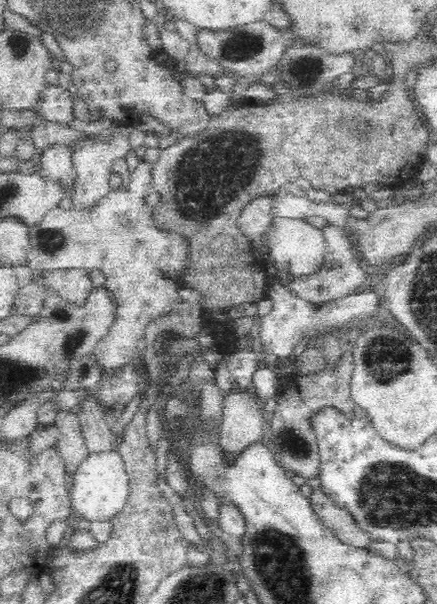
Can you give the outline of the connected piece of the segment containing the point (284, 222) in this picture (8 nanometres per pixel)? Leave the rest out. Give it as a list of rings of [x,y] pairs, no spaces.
[[[273,217],[265,240],[269,242],[271,259],[280,272],[288,272],[290,276],[307,276],[323,265],[326,254],[323,232],[304,219]]]

